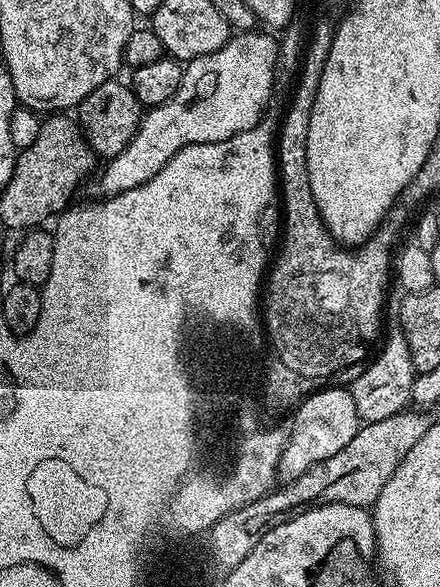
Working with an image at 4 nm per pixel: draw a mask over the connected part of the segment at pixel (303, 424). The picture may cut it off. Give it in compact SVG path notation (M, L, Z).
M325 386L303 400L295 408L296 416L292 419L292 427L288 431L288 444L284 446L282 457L278 461L277 476L281 480L291 481L302 477L306 469L318 465L318 461L326 461L326 457L334 457L338 449L342 449L358 433L362 420L355 409L351 390L340 387Z

